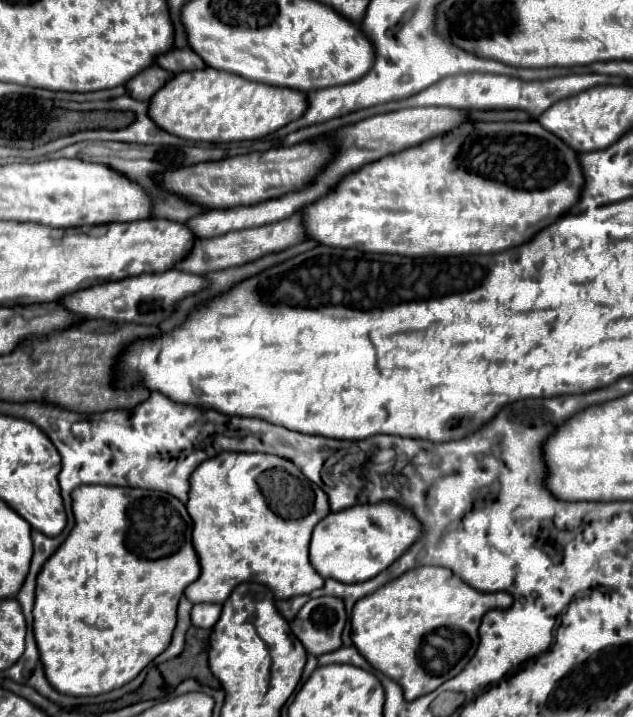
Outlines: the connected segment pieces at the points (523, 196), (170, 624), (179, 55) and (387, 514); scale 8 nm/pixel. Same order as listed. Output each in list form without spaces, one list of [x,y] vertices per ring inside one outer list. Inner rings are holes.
[[[537,121],[529,123],[463,123],[443,135],[437,135],[433,139],[427,139],[423,143],[417,143],[413,147],[407,147],[399,153],[385,155],[377,161],[371,161],[357,171],[343,177],[327,195],[321,199],[309,203],[307,207],[299,209],[301,225],[305,229],[305,237],[313,239],[327,247],[341,247],[341,249],[357,249],[357,251],[375,251],[375,253],[391,253],[391,255],[407,255],[407,257],[419,257],[419,255],[471,255],[471,253],[501,253],[505,249],[517,247],[531,239],[537,231],[543,227],[549,227],[553,221],[557,221],[561,215],[569,211],[569,207],[579,199],[579,191],[583,187],[583,175],[577,161],[577,153],[567,147],[559,137],[543,129]]]
[[[83,485],[77,487],[71,493],[73,499],[73,515],[75,515],[75,527],[71,529],[69,537],[63,541],[63,545],[47,559],[43,565],[43,571],[39,573],[37,587],[35,587],[35,607],[33,607],[33,631],[35,641],[39,647],[39,657],[43,659],[43,669],[47,671],[47,681],[55,691],[63,691],[63,695],[73,697],[89,697],[89,695],[101,695],[109,693],[113,689],[123,687],[131,679],[135,679],[145,665],[149,665],[159,653],[163,653],[171,641],[175,623],[177,623],[177,603],[185,591],[185,587],[199,577],[199,559],[191,545],[191,517],[185,509],[185,505],[175,499],[173,495],[161,493],[161,491],[145,491],[145,489],[133,489],[133,487],[105,487],[105,485]]]
[[[171,49],[167,53],[161,53],[155,63],[159,67],[167,67],[167,71],[175,71],[175,73],[183,73],[183,71],[195,71],[195,69],[203,69],[205,63],[199,59],[199,55],[195,55],[191,49]]]
[[[395,503],[355,505],[337,513],[329,513],[313,529],[309,561],[321,577],[331,577],[341,583],[359,583],[379,575],[387,569],[405,549],[415,543],[421,533],[419,521],[409,513],[401,511]]]

